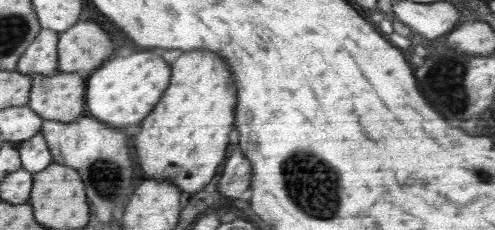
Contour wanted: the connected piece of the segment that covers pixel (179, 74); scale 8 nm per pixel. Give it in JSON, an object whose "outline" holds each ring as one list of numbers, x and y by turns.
{"outline":[[206,49,183,51,180,57,171,65,170,82,166,90,164,90,160,102,155,104,152,112,142,120,142,130,140,130,140,134,134,138,134,146,136,146,136,154,138,154,138,164,140,164,140,168,144,170,144,176,148,176,148,178,156,178,156,176,158,176,158,178,164,178,164,180,168,180,168,178,178,178,178,182,172,182,172,184,176,184,180,192,186,191,190,192,190,194,194,194,194,192,202,190,202,188,216,176,218,166,220,166,222,160,226,158,226,148,224,148,224,146,228,146,228,134,234,129,234,108,236,108,236,83,234,83,232,71,230,71,228,63,224,61,224,57,221,57,216,52,206,51]]}

